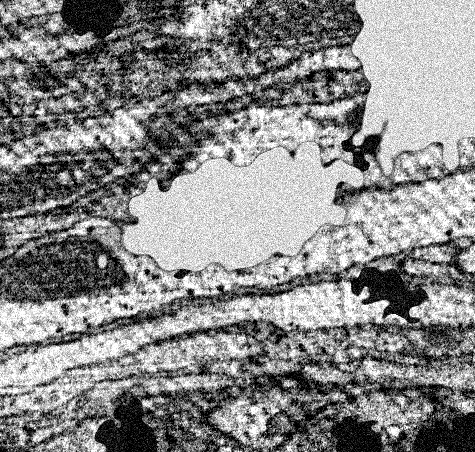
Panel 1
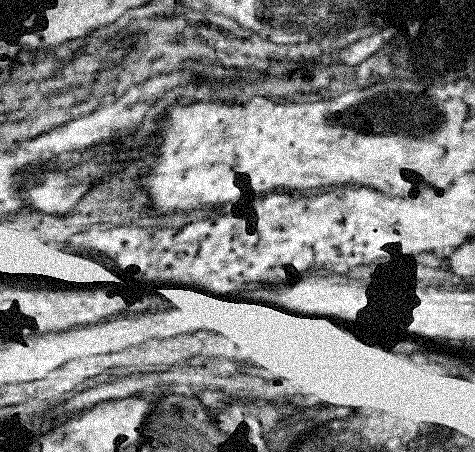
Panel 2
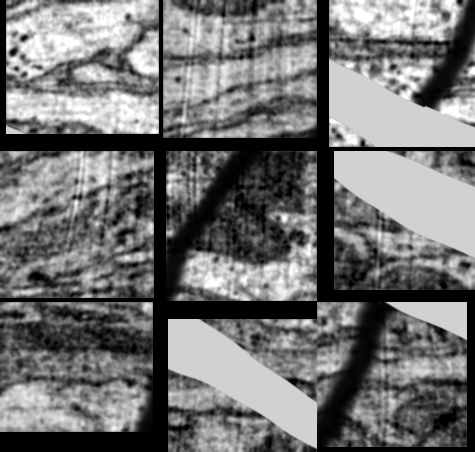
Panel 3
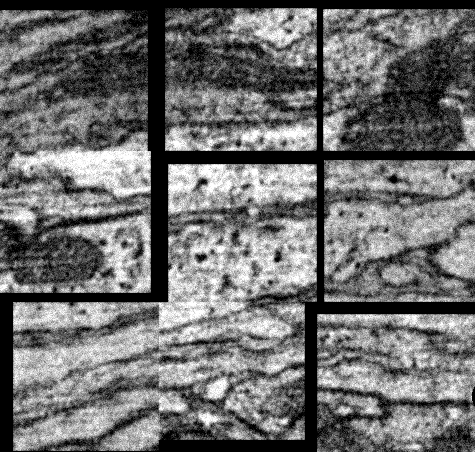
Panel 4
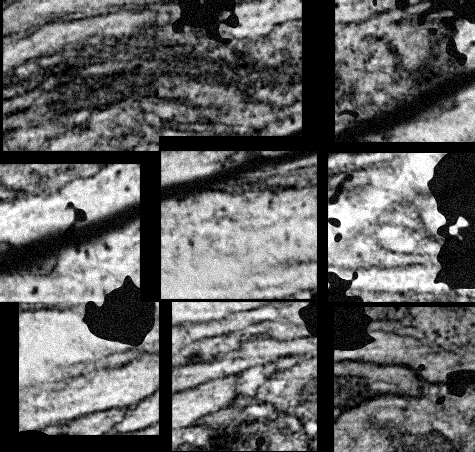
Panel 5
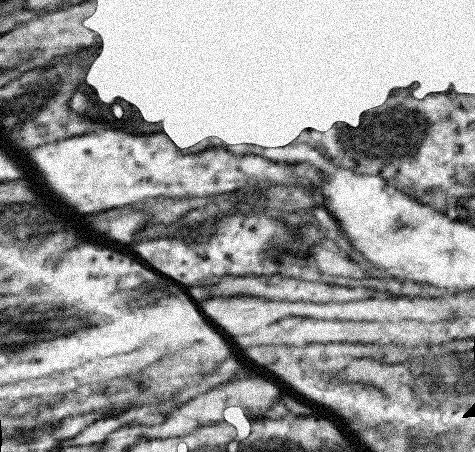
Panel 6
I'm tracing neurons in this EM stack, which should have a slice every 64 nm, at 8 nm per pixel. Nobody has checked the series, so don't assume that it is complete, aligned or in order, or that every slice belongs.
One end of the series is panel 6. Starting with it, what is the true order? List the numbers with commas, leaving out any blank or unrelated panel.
6, 5, 4, 3, 2, 1

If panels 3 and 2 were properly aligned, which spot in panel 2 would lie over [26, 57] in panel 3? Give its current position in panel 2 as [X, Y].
[340, 243]

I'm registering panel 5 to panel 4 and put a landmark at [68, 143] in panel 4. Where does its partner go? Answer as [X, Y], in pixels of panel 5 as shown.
[61, 176]

